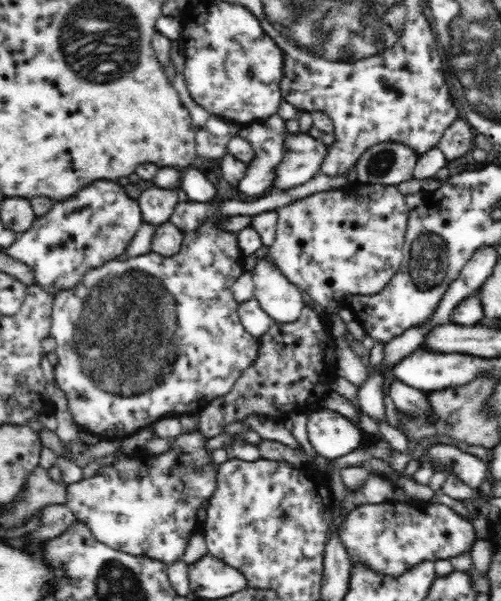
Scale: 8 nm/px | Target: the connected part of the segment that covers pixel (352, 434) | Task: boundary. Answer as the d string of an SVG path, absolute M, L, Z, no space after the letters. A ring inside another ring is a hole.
M313 406L308 410L308 440L316 455L328 460L344 457L360 447L360 428L340 413Z

